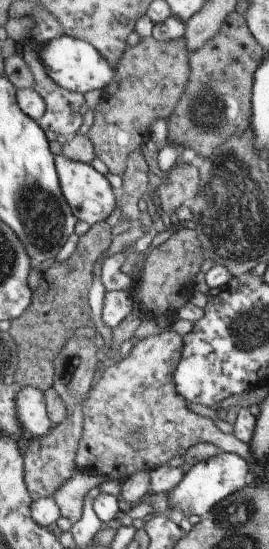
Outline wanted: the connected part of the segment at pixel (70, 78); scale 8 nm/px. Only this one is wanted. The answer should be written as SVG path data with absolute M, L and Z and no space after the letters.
M67 34L43 44L39 48L39 56L45 64L47 74L50 74L51 78L54 78L55 82L58 82L65 90L71 90L71 92L87 94L93 90L103 90L118 76L117 67L107 62L98 47Z

